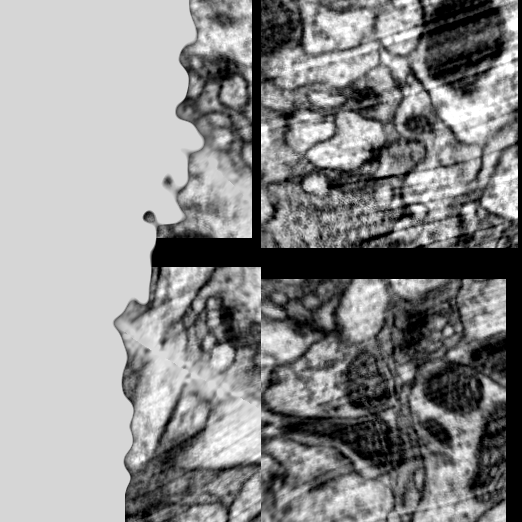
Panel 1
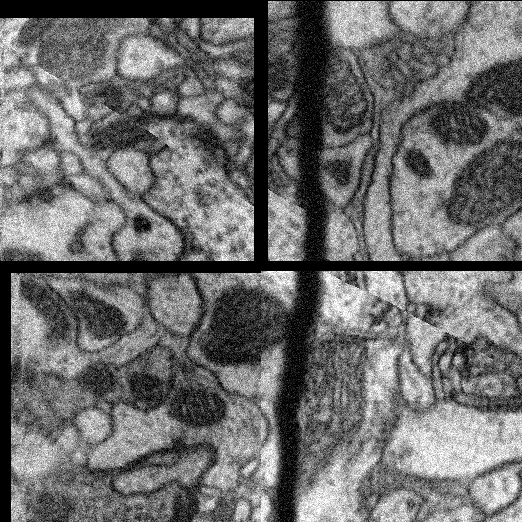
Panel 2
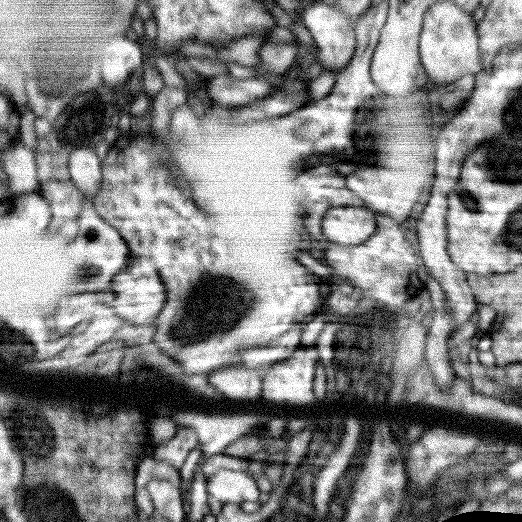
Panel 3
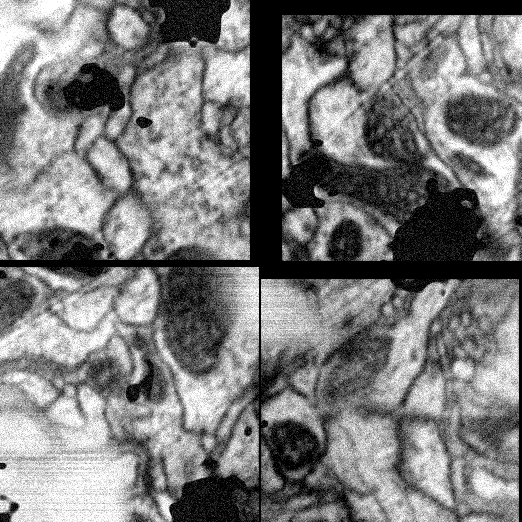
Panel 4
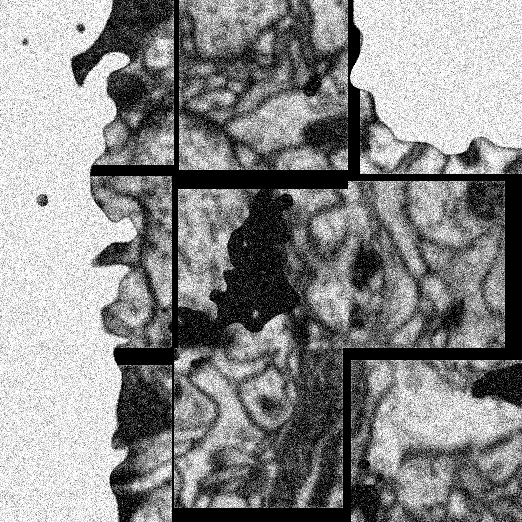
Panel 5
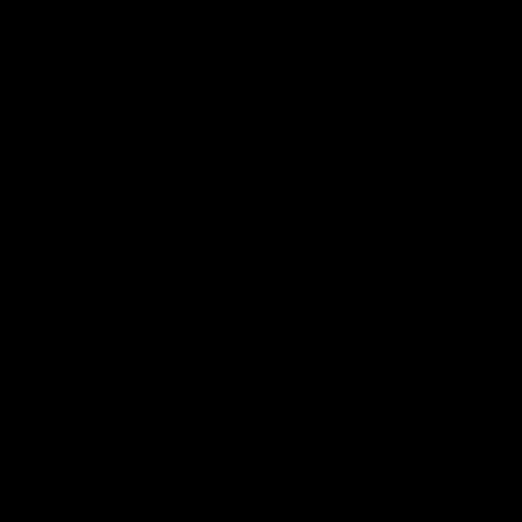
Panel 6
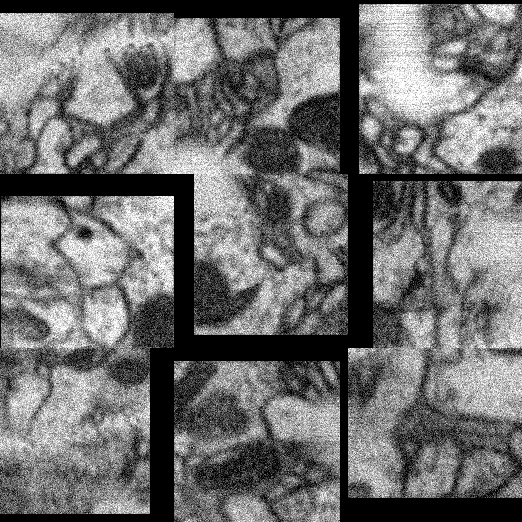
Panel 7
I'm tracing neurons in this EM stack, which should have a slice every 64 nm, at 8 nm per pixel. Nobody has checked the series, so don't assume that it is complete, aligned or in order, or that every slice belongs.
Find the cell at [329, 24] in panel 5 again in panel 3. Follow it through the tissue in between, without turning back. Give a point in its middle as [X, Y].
[338, 43]

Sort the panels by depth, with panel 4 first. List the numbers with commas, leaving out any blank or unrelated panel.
4, 1, 7, 2, 3, 5

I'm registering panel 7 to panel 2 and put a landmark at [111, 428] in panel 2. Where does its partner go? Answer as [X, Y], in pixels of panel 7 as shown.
[45, 391]

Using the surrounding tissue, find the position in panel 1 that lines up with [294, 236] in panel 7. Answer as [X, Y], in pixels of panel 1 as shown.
[286, 506]

